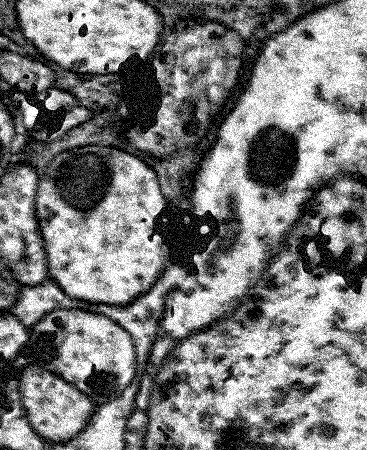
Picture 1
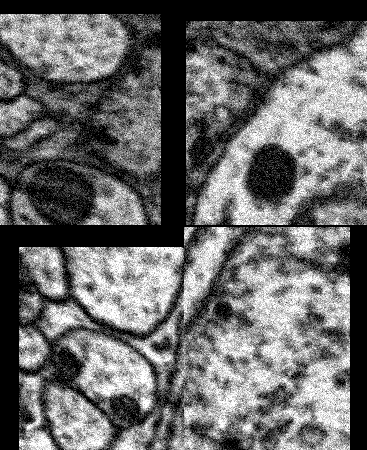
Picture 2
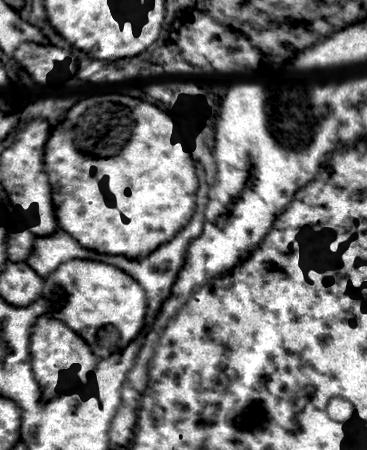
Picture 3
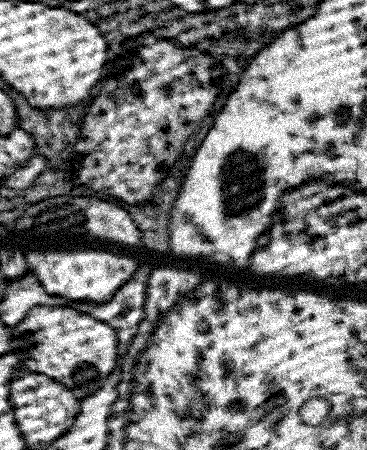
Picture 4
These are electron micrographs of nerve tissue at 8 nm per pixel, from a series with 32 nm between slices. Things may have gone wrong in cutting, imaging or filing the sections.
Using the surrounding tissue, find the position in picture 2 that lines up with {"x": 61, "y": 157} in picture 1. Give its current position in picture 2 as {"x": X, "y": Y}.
{"x": 32, "y": 167}

